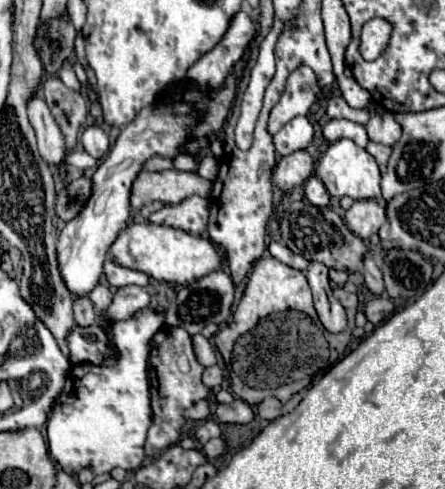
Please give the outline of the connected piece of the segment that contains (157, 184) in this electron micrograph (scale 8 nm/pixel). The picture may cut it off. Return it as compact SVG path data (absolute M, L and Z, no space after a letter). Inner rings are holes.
M140 171L132 183L130 205L134 211L140 211L142 205L152 201L162 201L164 205L176 205L190 195L208 197L212 183L198 177L196 173L180 173L180 171Z

